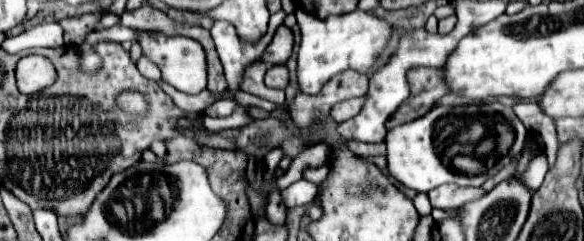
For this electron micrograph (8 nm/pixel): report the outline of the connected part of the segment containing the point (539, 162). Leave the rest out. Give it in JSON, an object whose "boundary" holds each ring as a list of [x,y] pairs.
{"boundary":[[[541,154],[541,156],[533,158],[533,162],[529,164],[529,168],[527,168],[525,174],[521,174],[521,176],[517,174],[515,178],[521,180],[521,182],[525,182],[535,192],[535,190],[541,188],[543,180],[545,180],[545,174],[547,174],[547,158]]]}

